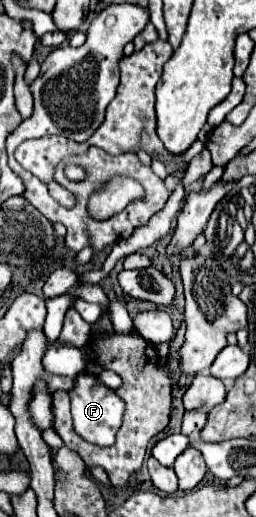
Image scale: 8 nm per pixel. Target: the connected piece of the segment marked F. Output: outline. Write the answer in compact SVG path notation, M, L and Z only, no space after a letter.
M85 372L77 376L75 388L69 392L69 396L71 396L71 414L73 414L75 432L91 444L113 446L115 434L121 426L121 416L123 416L123 402L115 394L115 390L105 388L103 384L99 384L99 380L93 374Z

